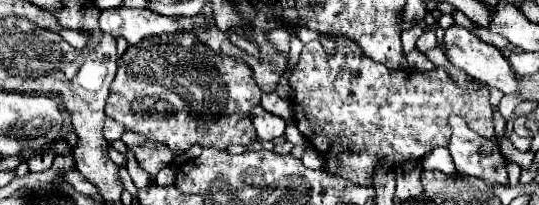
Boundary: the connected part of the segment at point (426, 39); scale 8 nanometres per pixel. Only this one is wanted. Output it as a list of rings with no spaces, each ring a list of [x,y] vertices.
[[[429,30],[429,32],[423,32],[421,34],[421,38],[417,40],[417,48],[419,48],[419,52],[427,52],[427,50],[431,50],[431,48],[435,48],[437,46],[437,38],[435,38],[435,32],[433,30]]]

